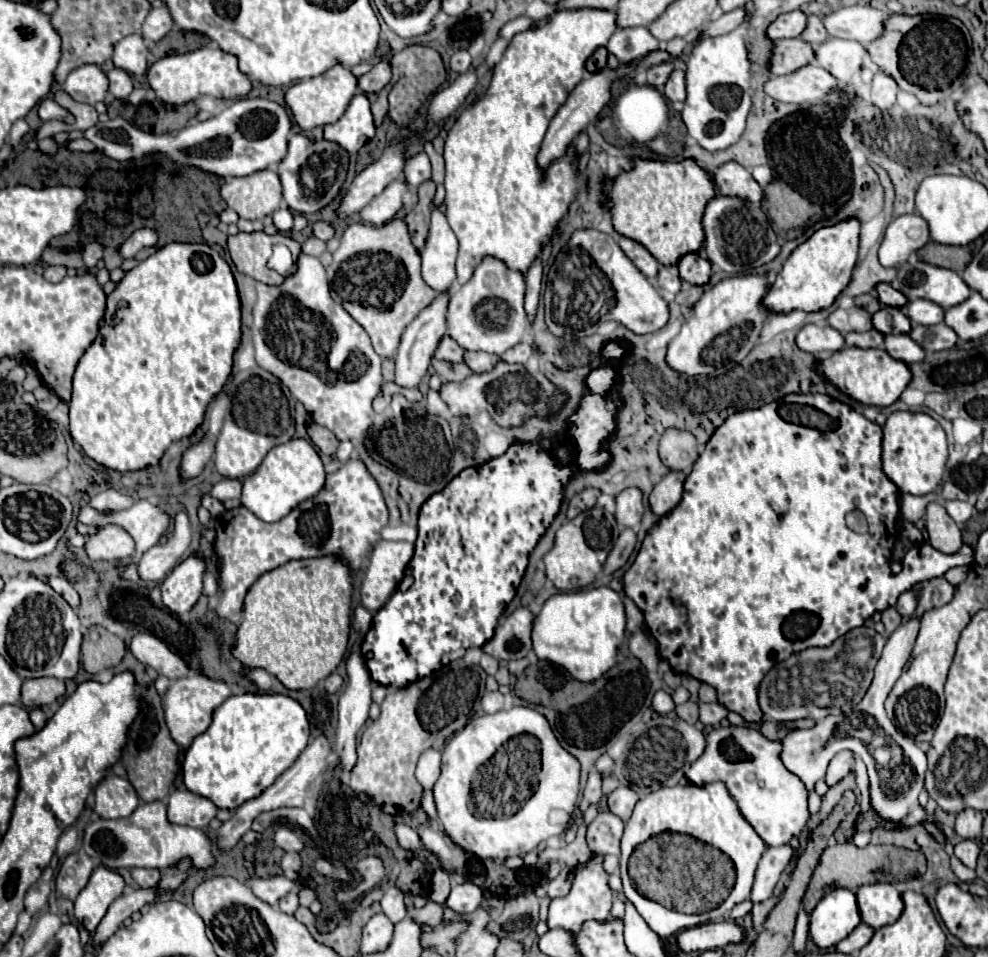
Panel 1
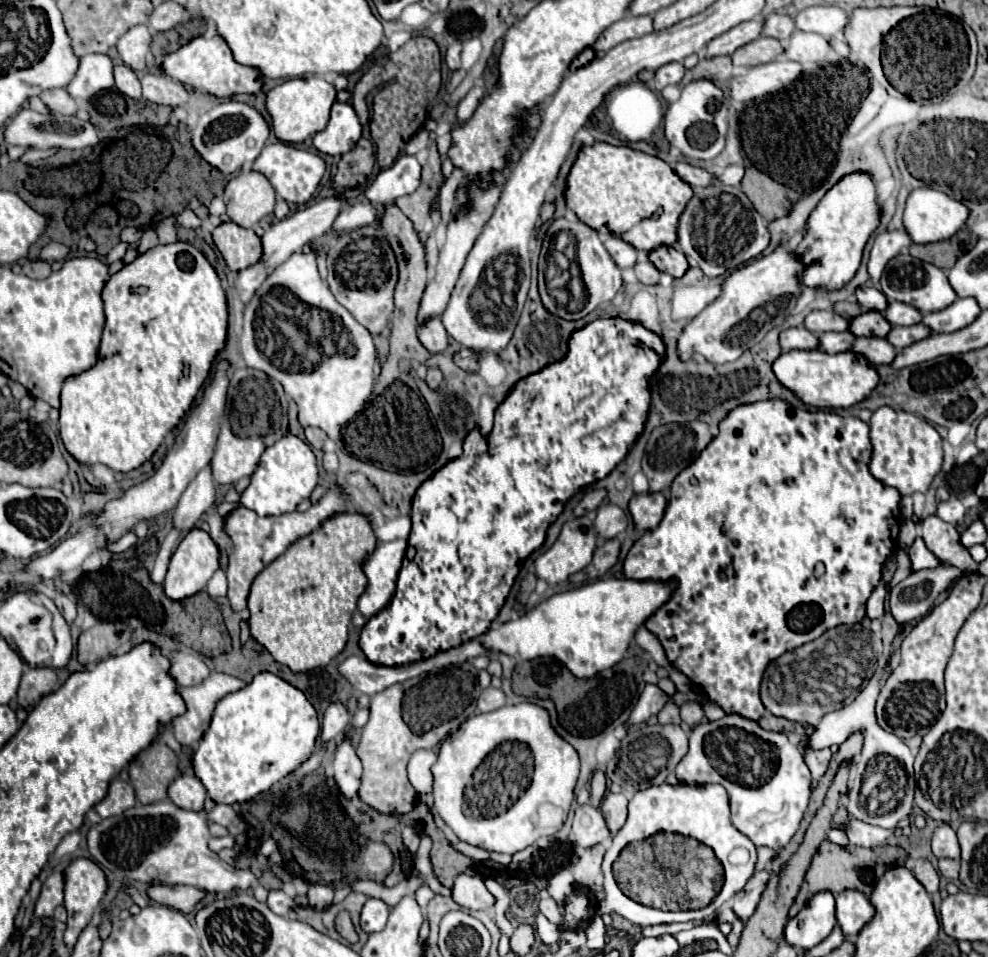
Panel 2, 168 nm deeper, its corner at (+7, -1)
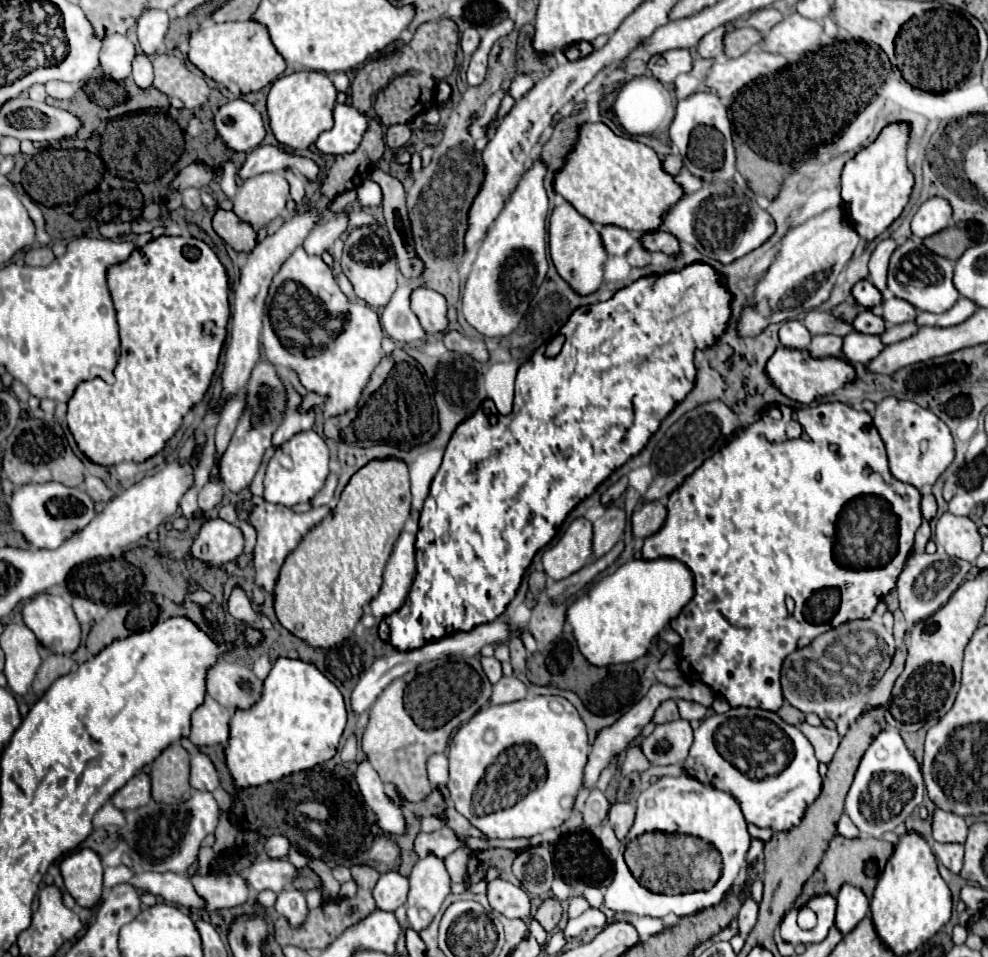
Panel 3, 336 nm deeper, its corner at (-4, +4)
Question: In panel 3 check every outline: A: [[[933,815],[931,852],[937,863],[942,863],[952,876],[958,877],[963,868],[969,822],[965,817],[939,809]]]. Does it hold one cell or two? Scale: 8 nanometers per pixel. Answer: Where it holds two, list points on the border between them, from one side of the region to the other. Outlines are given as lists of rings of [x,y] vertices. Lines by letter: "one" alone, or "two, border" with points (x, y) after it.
A: two, border (933, 841), (961, 843), (963, 845)

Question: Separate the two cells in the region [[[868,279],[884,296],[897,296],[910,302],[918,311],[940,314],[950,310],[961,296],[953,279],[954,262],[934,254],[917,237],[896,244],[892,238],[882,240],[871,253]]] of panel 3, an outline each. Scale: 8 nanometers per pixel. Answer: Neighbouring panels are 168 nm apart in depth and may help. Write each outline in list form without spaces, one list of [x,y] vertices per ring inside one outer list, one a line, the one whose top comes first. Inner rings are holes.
[[[890,237],[886,238],[886,240],[882,240],[878,246],[876,246],[868,262],[868,269],[870,270],[868,279],[884,296],[890,296],[887,287],[887,273],[889,260],[896,248],[898,248],[896,241]]]
[[[917,237],[906,240],[894,250],[889,260],[887,287],[890,296],[910,302],[918,311],[940,314],[950,310],[961,296],[953,279],[954,262],[934,254]]]

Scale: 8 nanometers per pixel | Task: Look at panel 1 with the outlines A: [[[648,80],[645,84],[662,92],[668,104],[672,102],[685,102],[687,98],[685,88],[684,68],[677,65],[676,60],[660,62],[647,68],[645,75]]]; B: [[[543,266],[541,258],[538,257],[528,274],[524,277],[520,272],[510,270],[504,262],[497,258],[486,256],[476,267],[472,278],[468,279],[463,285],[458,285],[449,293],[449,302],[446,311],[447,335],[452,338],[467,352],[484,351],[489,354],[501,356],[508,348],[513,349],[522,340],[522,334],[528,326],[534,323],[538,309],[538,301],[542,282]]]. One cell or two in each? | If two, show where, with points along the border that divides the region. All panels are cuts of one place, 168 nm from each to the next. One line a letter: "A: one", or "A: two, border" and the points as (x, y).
A: two, border (677, 65), (665, 81), (662, 92)
B: two, border (525, 277), (525, 292), (522, 305), (528, 321)

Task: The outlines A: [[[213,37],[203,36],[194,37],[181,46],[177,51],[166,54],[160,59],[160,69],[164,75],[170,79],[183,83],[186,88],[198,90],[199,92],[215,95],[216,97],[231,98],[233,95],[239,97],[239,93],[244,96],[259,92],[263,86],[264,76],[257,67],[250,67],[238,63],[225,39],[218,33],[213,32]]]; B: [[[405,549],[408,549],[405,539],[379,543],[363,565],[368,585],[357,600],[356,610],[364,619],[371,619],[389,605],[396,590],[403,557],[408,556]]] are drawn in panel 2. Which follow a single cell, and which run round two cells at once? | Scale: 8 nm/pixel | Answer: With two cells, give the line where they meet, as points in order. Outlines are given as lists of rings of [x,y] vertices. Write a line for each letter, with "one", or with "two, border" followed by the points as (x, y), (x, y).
A: one
B: one

